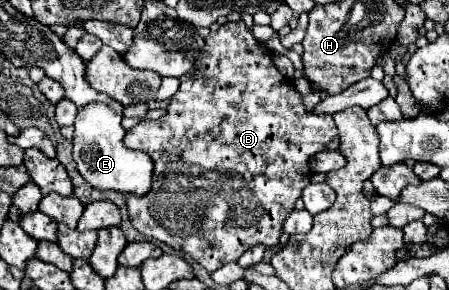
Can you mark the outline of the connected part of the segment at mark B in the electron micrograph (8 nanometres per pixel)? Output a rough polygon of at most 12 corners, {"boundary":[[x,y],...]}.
{"boundary":[[243,21],[205,39],[131,225],[209,273],[339,149]]}

